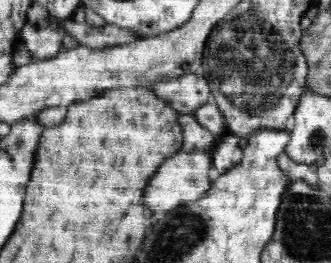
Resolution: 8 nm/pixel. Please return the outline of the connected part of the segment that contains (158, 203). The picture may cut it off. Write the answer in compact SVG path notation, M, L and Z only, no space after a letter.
M181 151L158 167L145 190L147 205L160 217L180 205L202 198L214 182L213 158L202 152Z

